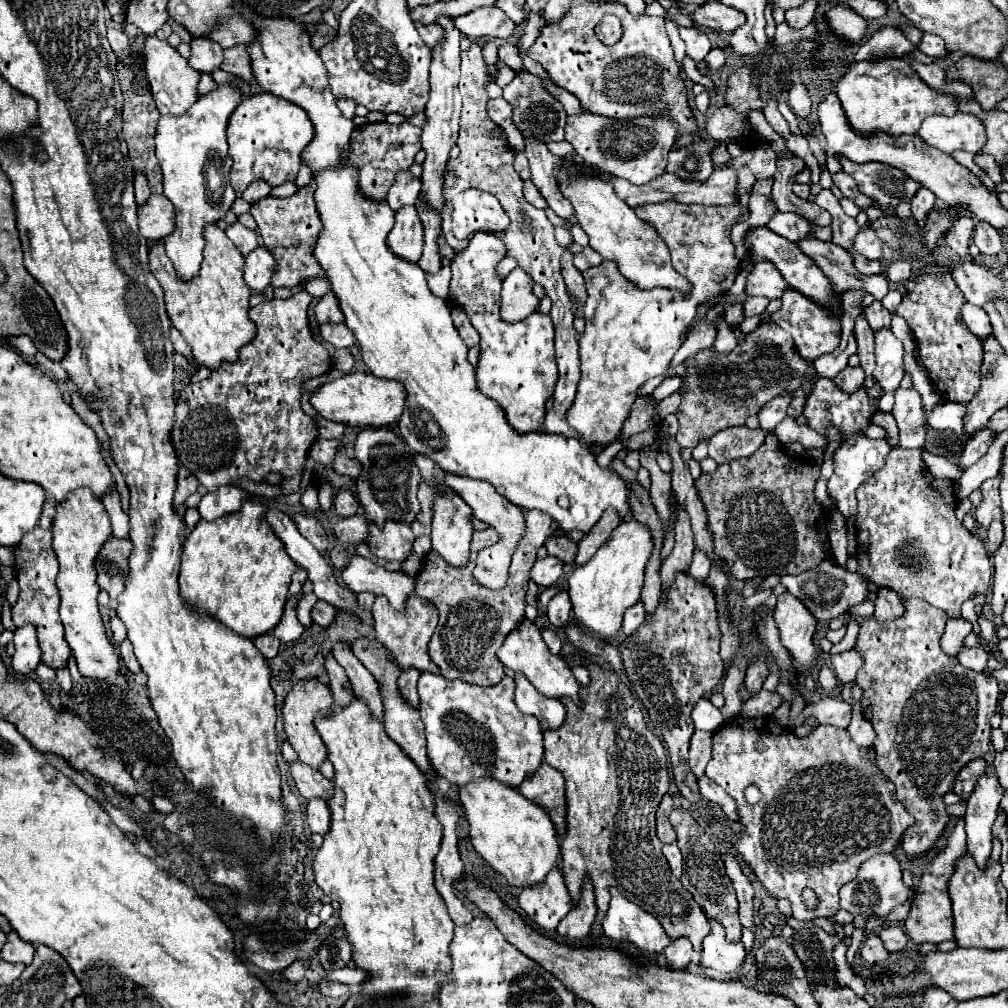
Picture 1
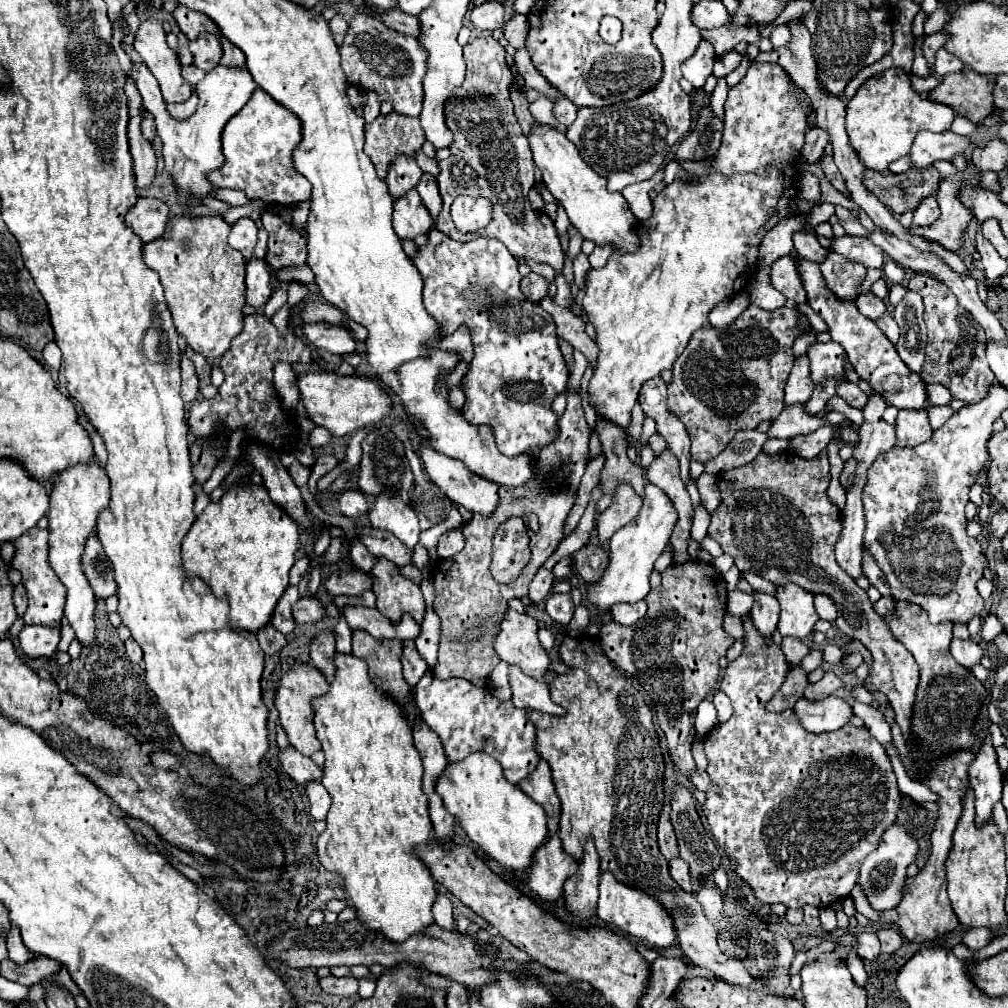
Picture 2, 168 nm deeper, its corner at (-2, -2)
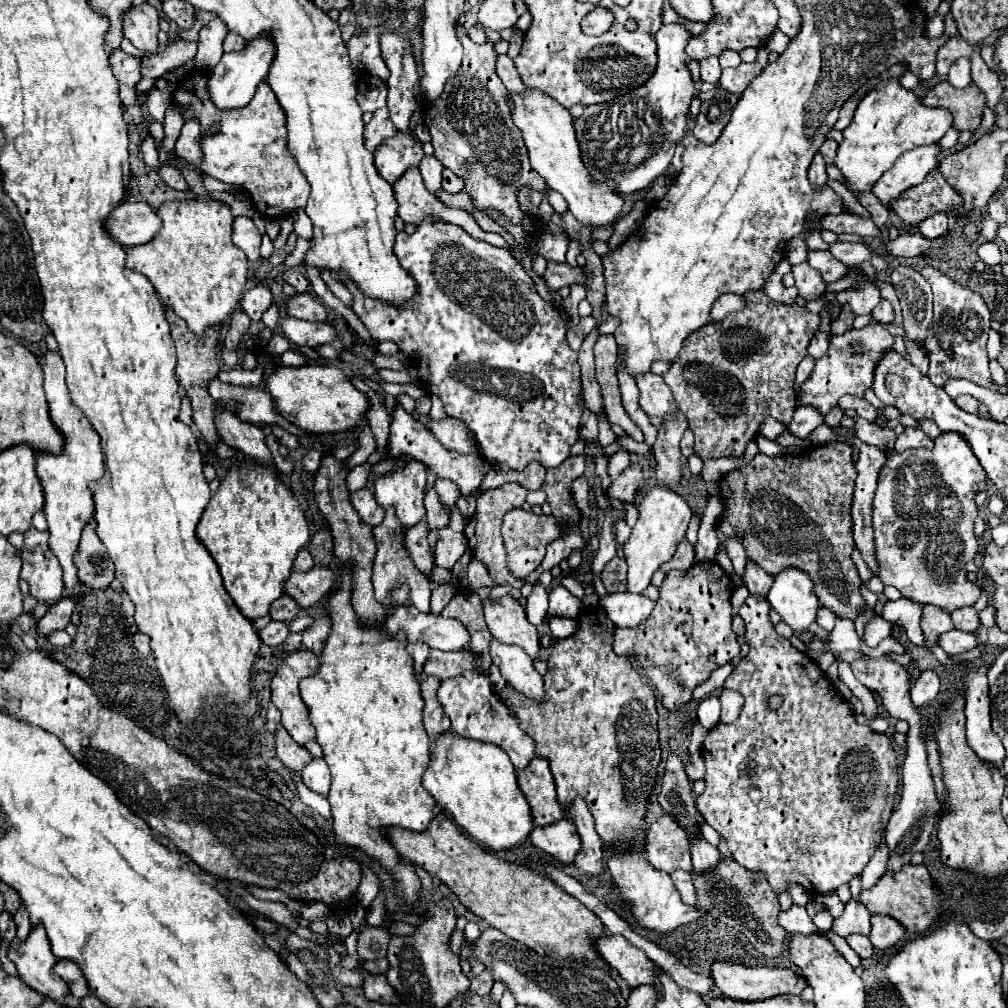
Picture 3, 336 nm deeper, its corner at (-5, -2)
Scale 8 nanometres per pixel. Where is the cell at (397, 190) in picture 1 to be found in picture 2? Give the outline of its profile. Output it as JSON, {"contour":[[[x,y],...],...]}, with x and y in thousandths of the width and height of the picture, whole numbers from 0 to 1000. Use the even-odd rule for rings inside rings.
{"contour":[[[394,155],[394,159],[390,161],[390,165],[386,165],[382,181],[386,185],[386,190],[390,196],[396,196],[398,192],[402,192],[406,187],[412,187],[416,177],[418,177],[418,167],[414,165],[412,157],[408,155]]]}

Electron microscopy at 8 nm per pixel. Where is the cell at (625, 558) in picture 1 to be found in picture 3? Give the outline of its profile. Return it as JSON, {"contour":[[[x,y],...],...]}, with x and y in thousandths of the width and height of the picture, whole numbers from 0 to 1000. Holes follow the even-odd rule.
{"contour":[[[649,482],[633,500],[633,518],[627,524],[625,534],[619,540],[619,554],[623,560],[623,587],[637,589],[639,583],[645,579],[647,569],[655,563],[657,558],[665,556],[671,548],[671,540],[679,534],[683,518],[687,514],[687,506],[679,494],[665,488],[663,484]],[[641,504],[643,504],[643,518],[641,518]]]}

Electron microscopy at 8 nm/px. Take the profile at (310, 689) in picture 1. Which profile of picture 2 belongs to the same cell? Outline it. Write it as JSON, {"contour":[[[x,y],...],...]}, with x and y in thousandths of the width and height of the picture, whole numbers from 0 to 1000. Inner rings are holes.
{"contour":[[[293,659],[285,669],[279,671],[275,679],[275,688],[273,688],[273,702],[277,704],[277,716],[281,724],[285,726],[285,732],[293,744],[297,744],[301,750],[309,750],[311,746],[318,744],[316,734],[313,730],[311,722],[311,702],[309,702],[309,692],[318,690],[326,685],[324,673],[311,661],[311,659]]]}

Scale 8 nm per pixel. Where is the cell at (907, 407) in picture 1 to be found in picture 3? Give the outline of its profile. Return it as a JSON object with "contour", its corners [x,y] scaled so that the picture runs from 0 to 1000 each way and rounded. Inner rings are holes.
{"contour":[[[901,423],[901,425],[897,425],[897,429],[889,435],[887,446],[889,446],[889,448],[897,448],[897,446],[901,446],[901,444],[925,444],[925,442],[927,442],[927,437],[925,437],[913,423],[909,423],[909,425]]]}

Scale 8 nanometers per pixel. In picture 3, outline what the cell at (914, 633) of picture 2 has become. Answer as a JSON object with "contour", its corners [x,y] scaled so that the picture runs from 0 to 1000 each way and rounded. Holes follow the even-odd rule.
{"contour":[[[915,601],[915,615],[913,615],[915,627],[917,627],[917,643],[925,647],[927,641],[931,641],[931,633],[938,627],[942,627],[944,615],[938,605],[933,605],[929,601]]]}

